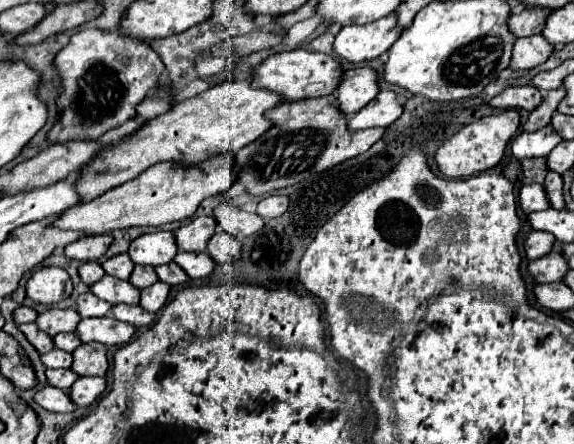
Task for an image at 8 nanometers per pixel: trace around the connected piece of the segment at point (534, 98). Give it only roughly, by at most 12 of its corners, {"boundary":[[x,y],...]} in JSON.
{"boundary":[[515,86],[489,100],[501,110],[531,112],[541,102],[535,86]]}

